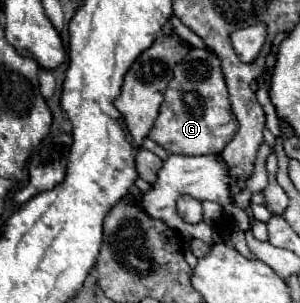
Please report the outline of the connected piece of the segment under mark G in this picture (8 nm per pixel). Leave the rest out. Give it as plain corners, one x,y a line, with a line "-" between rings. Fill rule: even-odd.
189,47
189,53
173,69
173,79
165,89
165,99
149,139
157,141
169,155
215,155
231,141
237,129
217,55
209,49

